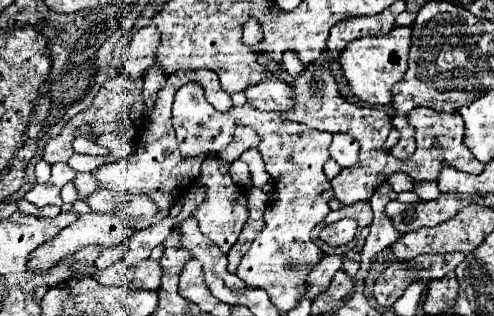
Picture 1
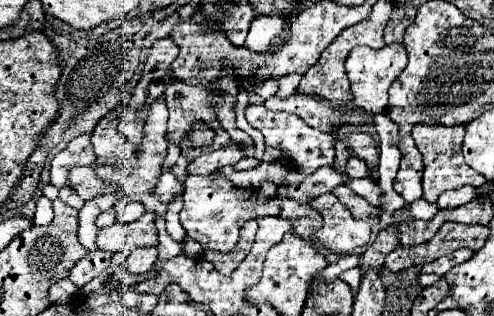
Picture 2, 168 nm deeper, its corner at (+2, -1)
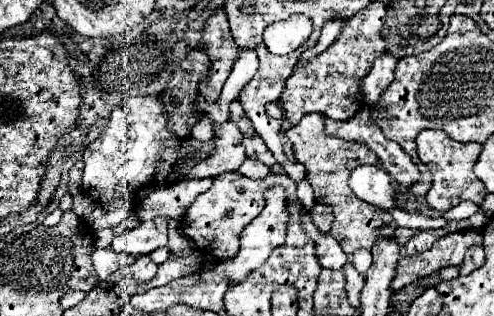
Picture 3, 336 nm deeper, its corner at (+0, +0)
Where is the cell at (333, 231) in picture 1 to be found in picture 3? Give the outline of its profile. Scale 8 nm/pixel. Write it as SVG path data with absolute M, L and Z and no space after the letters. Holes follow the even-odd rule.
M316 202L312 206L310 214L312 214L312 220L314 220L314 224L318 226L320 232L328 232L330 230L330 224L332 224L332 210L330 210L330 206Z

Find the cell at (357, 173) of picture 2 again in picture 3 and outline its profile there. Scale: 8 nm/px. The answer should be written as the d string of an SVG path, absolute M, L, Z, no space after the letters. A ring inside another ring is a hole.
M362 164L354 168L350 174L350 188L354 194L358 194L360 200L366 200L378 208L390 210L392 206L396 206L390 176L380 166Z

